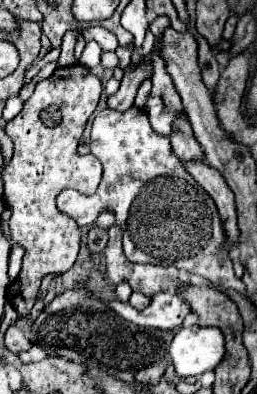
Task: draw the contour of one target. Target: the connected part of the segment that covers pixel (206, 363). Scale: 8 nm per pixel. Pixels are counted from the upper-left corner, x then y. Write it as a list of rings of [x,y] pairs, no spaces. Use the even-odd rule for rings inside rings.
[[[183,327],[173,337],[169,353],[179,377],[197,377],[209,369],[215,369],[223,359],[223,335],[217,327]]]

